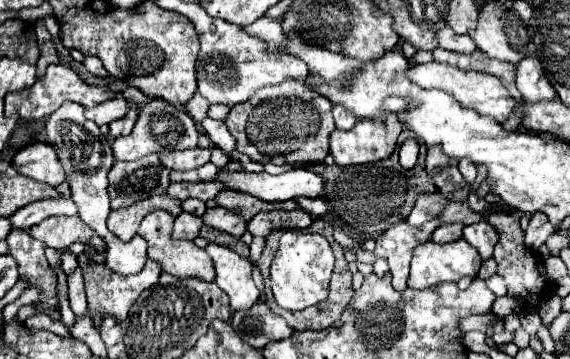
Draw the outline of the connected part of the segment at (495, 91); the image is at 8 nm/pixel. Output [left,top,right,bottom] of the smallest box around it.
[408,62,516,125]

